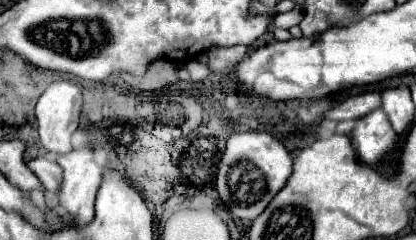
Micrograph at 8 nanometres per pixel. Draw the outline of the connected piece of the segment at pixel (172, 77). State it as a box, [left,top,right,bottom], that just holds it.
[123,60,179,90]

